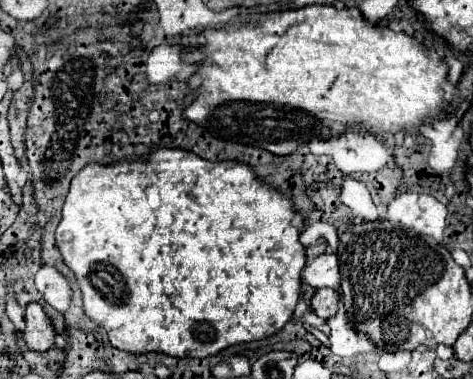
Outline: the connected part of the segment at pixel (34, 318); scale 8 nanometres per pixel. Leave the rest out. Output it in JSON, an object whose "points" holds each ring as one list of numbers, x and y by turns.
{"points":[[28,303,26,315,24,315,26,327,22,331,22,339,32,351,48,351,54,347,54,327,42,307,38,303]]}

